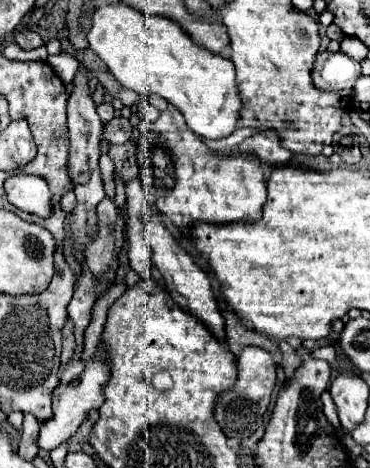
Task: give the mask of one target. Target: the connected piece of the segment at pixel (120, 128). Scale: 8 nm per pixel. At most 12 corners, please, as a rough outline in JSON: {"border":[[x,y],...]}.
{"border":[[117,115],[103,125],[100,139],[109,145],[129,141],[129,119]]}

